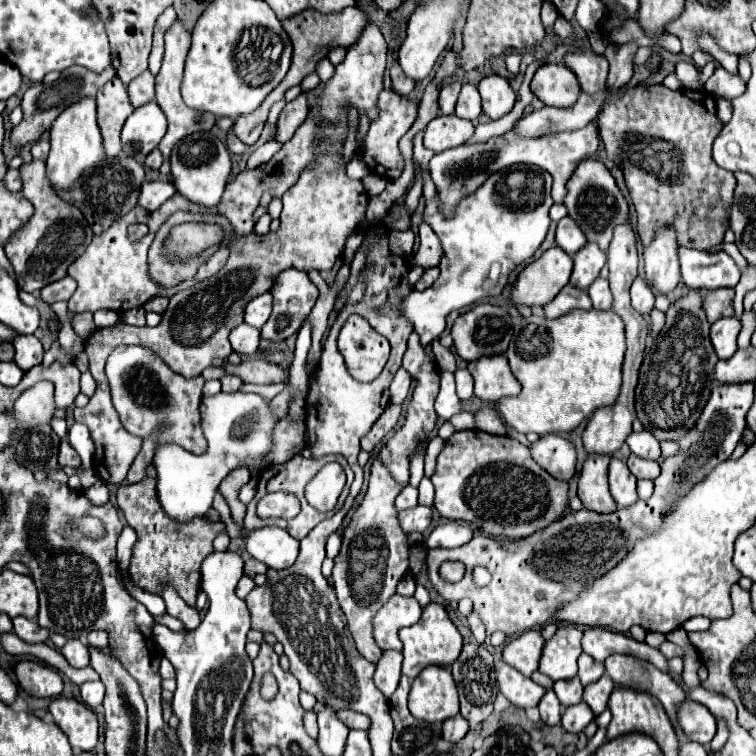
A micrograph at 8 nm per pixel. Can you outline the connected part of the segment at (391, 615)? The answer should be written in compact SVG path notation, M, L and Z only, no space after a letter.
M394 593L388 603L374 615L372 619L372 635L376 645L382 651L402 651L402 643L398 639L398 629L406 625L414 625L420 619L422 607L414 597L402 597Z

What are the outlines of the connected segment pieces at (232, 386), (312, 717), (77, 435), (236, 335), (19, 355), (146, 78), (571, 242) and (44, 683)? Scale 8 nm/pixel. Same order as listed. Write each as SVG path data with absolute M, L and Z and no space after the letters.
M224 375L224 377L220 377L220 383L222 383L222 391L224 393L232 393L232 391L238 391L240 389L242 379L240 377L234 377L234 375Z
M306 711L303 717L304 728L308 735L313 739L316 739L318 735L318 725L316 725L316 713L314 711Z
M72 421L72 427L70 427L70 433L68 433L68 441L70 445L78 451L80 459L82 459L82 465L78 467L78 471L84 471L84 469L92 469L92 459L94 459L94 443L88 435L88 429L82 427L80 423Z
M242 323L230 333L228 339L236 353L252 355L252 353L256 353L258 343L260 343L260 331L256 331L256 327L248 327L246 323Z
M18 335L12 343L16 347L14 363L22 371L28 371L34 365L40 365L42 363L42 353L44 353L42 351L42 343L34 335Z
M144 71L140 77L136 77L128 85L128 97L132 107L142 107L154 101L154 75L150 71Z
M564 217L558 221L558 227L556 227L556 243L568 255L574 255L580 247L586 245L586 237L570 217Z
M20 661L16 665L16 677L28 695L58 697L62 693L62 677L58 671L38 661Z

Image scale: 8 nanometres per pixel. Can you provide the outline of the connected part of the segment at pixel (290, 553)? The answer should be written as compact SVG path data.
M262 527L258 531L250 531L246 539L248 553L272 569L290 567L298 557L298 545L300 543L280 527Z

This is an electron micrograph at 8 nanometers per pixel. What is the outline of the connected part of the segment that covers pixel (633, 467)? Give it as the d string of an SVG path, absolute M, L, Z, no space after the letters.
M630 455L628 459L628 469L636 479L656 479L660 475L660 465L658 461L646 461L636 455Z

